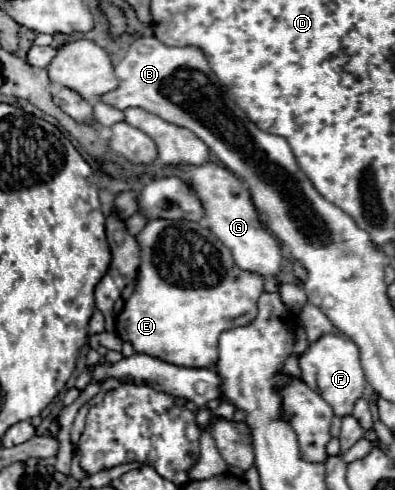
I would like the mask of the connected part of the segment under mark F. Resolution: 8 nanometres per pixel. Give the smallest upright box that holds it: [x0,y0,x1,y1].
[299,335,365,417]

